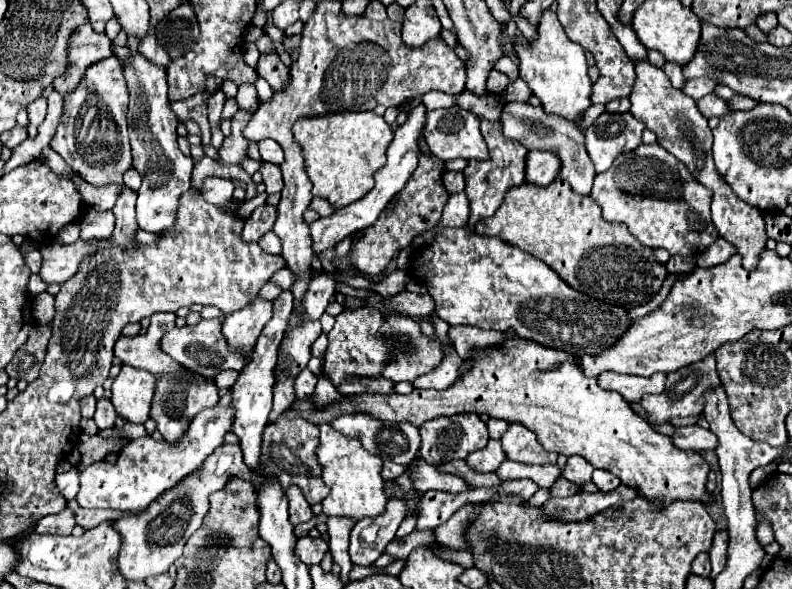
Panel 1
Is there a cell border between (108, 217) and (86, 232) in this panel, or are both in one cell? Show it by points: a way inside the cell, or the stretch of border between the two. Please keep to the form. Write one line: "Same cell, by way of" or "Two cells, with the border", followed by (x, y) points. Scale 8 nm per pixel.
Same cell, by way of (99, 229)

